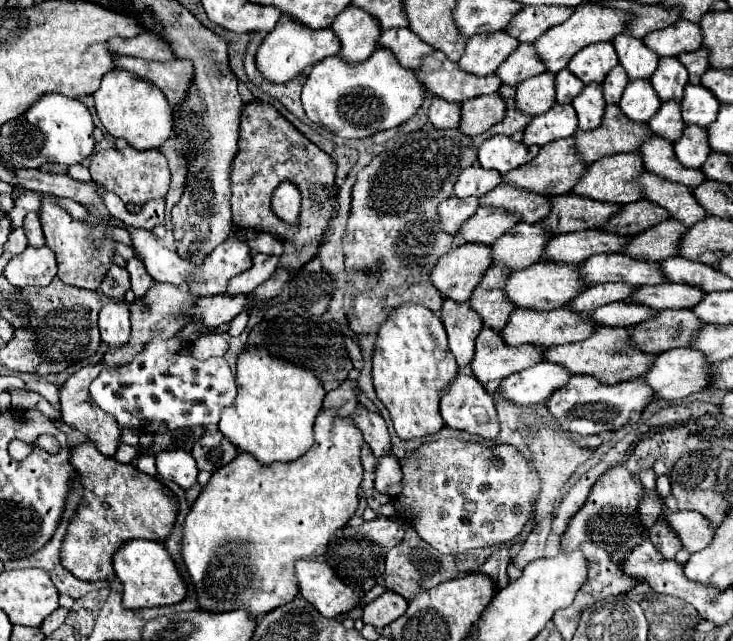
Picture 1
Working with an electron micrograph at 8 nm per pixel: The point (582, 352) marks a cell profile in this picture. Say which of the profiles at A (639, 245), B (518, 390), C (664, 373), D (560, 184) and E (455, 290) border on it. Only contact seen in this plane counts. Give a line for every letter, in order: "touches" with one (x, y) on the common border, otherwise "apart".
A: apart
B: touches (558, 365)
C: touches (647, 367)
D: apart
E: apart

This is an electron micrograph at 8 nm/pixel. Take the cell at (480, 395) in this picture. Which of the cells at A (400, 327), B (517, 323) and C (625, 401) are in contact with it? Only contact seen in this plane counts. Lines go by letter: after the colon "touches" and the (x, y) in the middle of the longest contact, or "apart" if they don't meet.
A: touches (440, 398)
B: apart
C: apart

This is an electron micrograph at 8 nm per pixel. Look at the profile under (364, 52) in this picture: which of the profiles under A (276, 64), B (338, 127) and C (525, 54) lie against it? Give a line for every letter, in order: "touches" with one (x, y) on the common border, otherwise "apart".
A: touches (336, 39)
B: touches (356, 64)
C: apart

